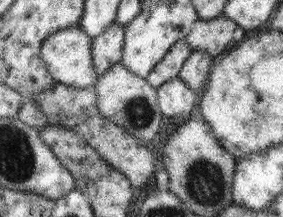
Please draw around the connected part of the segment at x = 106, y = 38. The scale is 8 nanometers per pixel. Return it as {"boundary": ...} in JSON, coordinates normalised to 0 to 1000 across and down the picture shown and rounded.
{"boundary":[[[403,101],[360,161],[325,175],[325,290],[346,350],[396,300],[428,290],[442,184],[442,120]]]}

